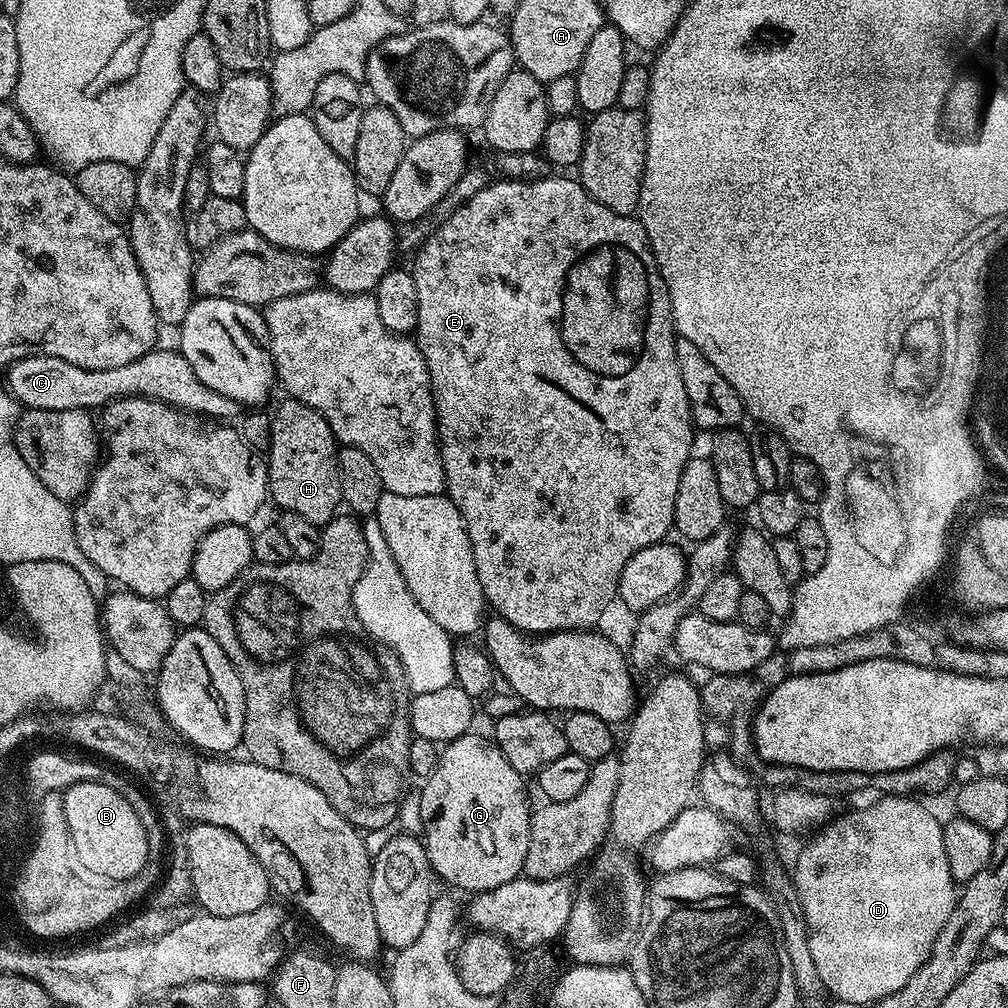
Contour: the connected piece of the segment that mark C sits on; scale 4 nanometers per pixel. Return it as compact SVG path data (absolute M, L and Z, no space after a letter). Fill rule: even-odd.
M155 348L124 366L114 366L114 370L86 370L49 356L28 356L16 360L6 369L6 387L25 409L38 410L99 410L111 400L121 400L124 396L149 396L165 404L193 414L203 413L204 384L194 374L185 356L177 349Z

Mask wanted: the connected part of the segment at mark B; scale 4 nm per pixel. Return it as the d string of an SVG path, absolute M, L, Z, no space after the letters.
M78 782L63 791L66 823L69 827L70 837L74 840L74 850L88 871L102 874L102 878L128 880L138 870L149 867L148 829L134 814L134 806L118 790L98 782Z

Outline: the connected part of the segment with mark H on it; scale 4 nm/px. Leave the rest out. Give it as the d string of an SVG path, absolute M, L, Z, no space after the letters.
M284 398L284 401L277 406L276 412L271 413L272 417L272 440L266 449L266 463L268 465L268 494L271 503L277 504L277 509L293 512L306 522L314 522L317 526L323 526L337 515L341 507L340 499L340 471L336 465L336 454L338 441L330 430L326 418L318 414L310 406L291 398Z

